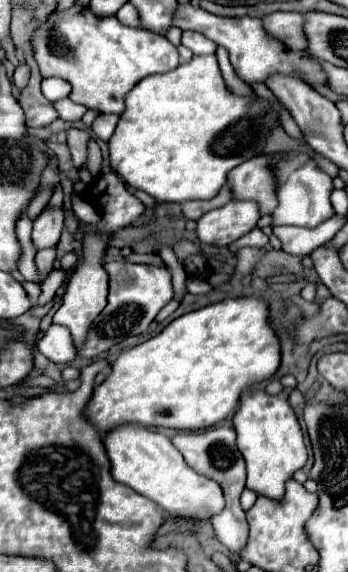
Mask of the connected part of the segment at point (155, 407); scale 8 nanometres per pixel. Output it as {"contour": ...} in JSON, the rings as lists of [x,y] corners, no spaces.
{"contour":[[[257,297],[223,299],[173,319],[157,337],[121,353],[109,377],[95,387],[85,415],[101,431],[109,431],[121,423],[139,423],[145,427],[165,425],[181,431],[211,427],[229,417],[253,383],[271,379],[279,363],[281,343],[269,323],[269,305]]]}

